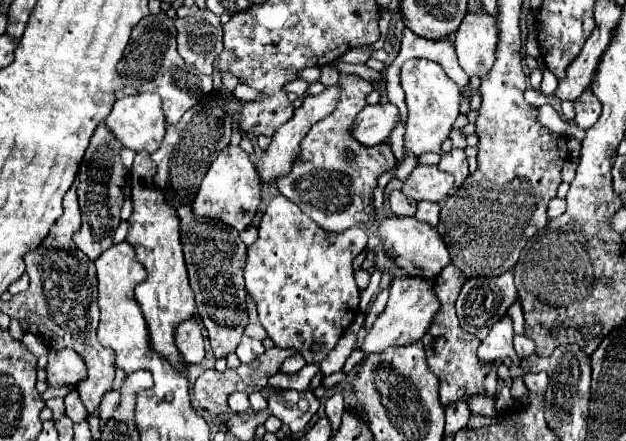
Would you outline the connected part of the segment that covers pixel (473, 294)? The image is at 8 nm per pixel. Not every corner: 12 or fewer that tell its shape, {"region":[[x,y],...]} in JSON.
{"region":[[512,272],[470,278],[456,300],[478,340],[516,300]]}

